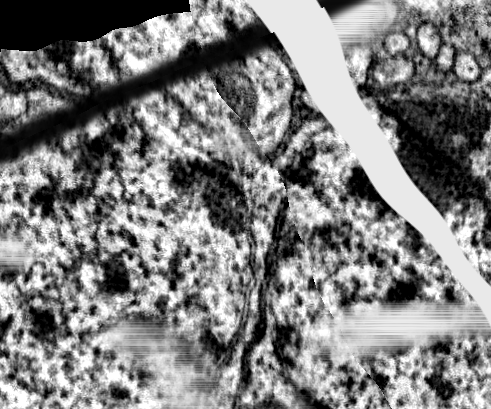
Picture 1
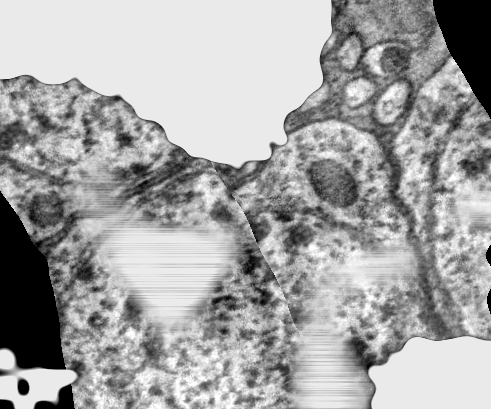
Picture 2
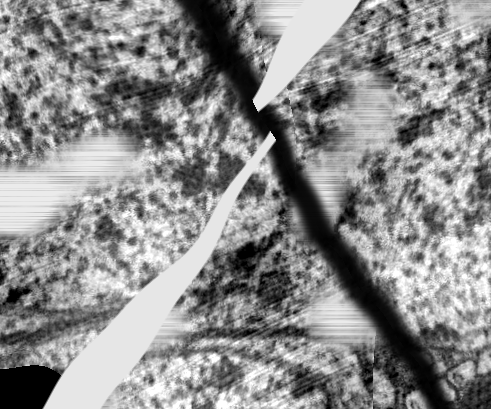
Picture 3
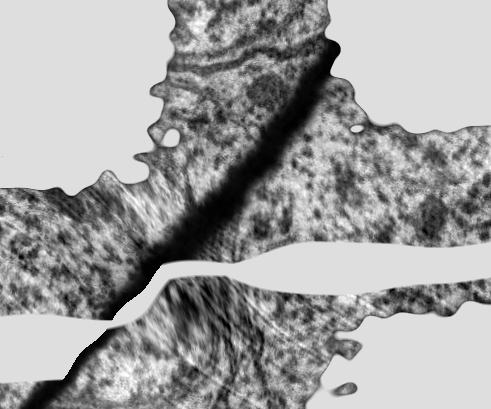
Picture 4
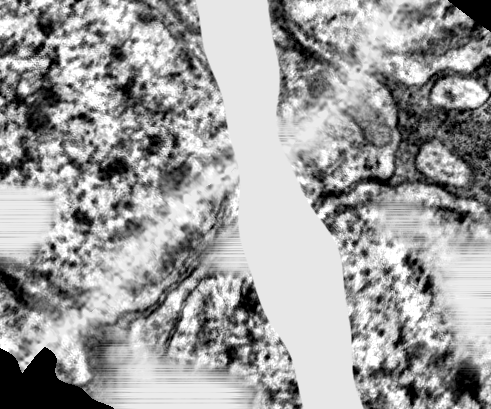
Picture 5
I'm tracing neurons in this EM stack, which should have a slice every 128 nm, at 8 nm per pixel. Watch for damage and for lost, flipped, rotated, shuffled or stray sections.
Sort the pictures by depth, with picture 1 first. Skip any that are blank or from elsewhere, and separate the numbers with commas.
1, 2, 3, 4, 5

